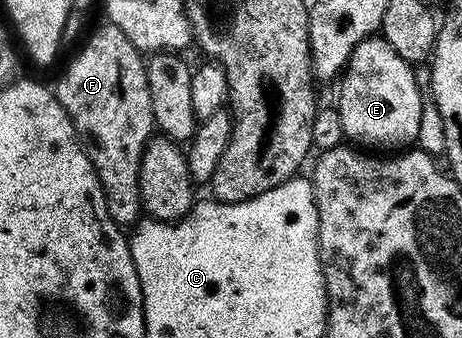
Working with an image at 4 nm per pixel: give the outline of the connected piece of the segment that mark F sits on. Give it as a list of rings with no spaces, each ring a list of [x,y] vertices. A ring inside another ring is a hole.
[[[109,21],[91,35],[91,40],[79,51],[79,56],[67,67],[63,75],[64,83],[54,84],[56,99],[62,102],[68,117],[75,125],[83,150],[91,157],[97,177],[103,186],[105,201],[113,221],[120,225],[134,224],[141,215],[139,202],[139,166],[141,153],[148,139],[152,138],[155,118],[153,105],[149,101],[149,85],[144,56],[132,45],[129,37],[121,33]]]

